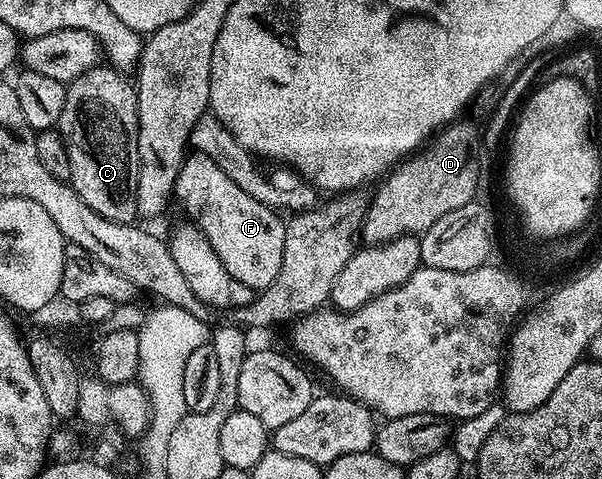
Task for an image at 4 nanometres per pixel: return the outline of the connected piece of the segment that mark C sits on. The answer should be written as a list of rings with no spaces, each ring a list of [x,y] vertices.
[[[96,65],[68,84],[64,97],[64,109],[58,118],[57,131],[68,149],[70,162],[69,184],[82,198],[84,205],[100,217],[117,223],[134,223],[139,218],[136,205],[136,181],[138,180],[138,92],[135,84],[125,79],[121,70],[113,66]]]

